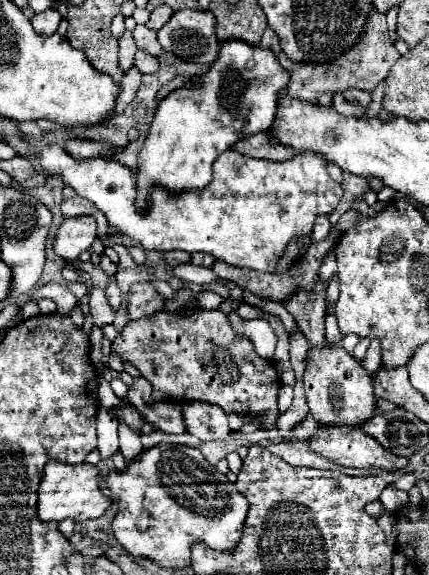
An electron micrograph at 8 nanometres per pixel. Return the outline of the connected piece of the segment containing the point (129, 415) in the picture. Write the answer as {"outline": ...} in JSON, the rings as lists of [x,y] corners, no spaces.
{"outline":[[[123,405],[123,407],[115,409],[115,415],[117,415],[117,419],[119,419],[121,423],[129,425],[133,431],[139,431],[139,427],[145,423],[145,421],[141,419],[141,415],[135,411],[135,407],[131,407],[131,405]]]}

